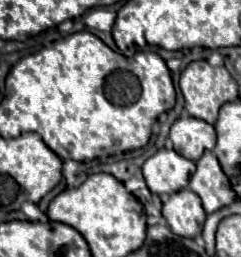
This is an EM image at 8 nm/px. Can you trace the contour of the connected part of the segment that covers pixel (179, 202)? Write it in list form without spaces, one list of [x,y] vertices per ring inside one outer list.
[[[189,188],[167,196],[167,200],[163,202],[163,218],[177,236],[199,236],[205,224],[205,216],[205,210],[201,210],[201,198],[197,198],[197,194],[193,194],[193,190]]]

